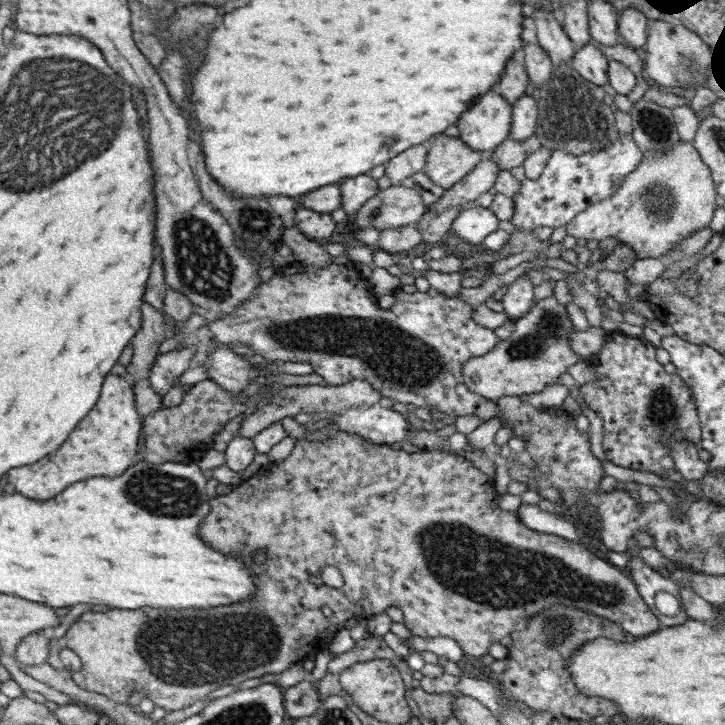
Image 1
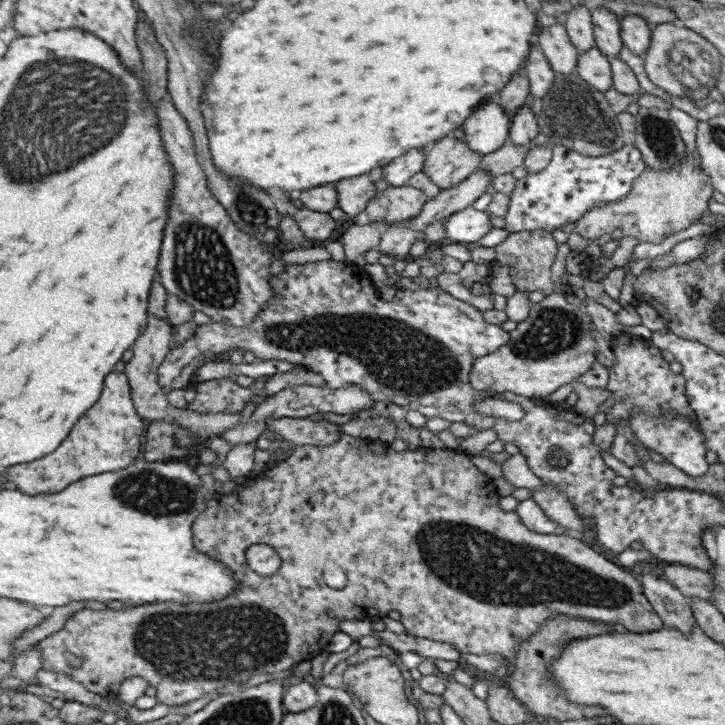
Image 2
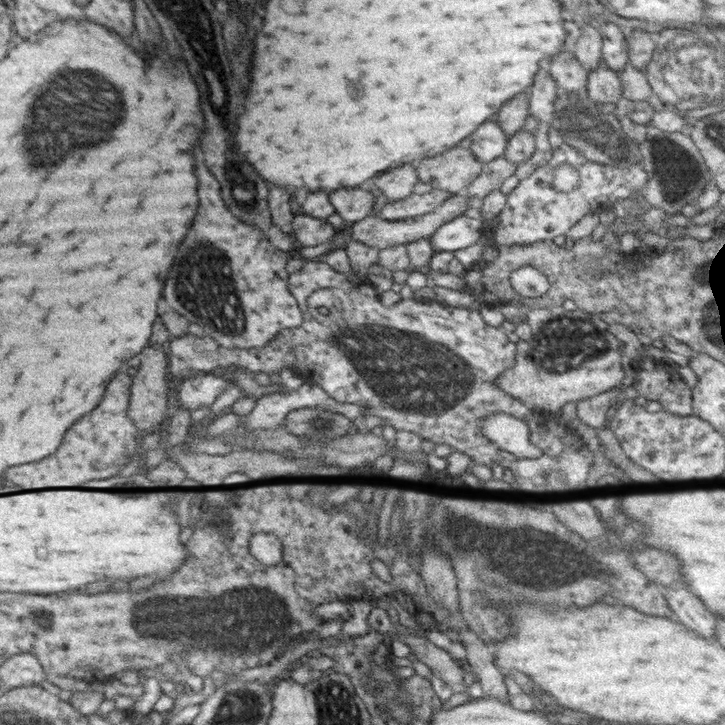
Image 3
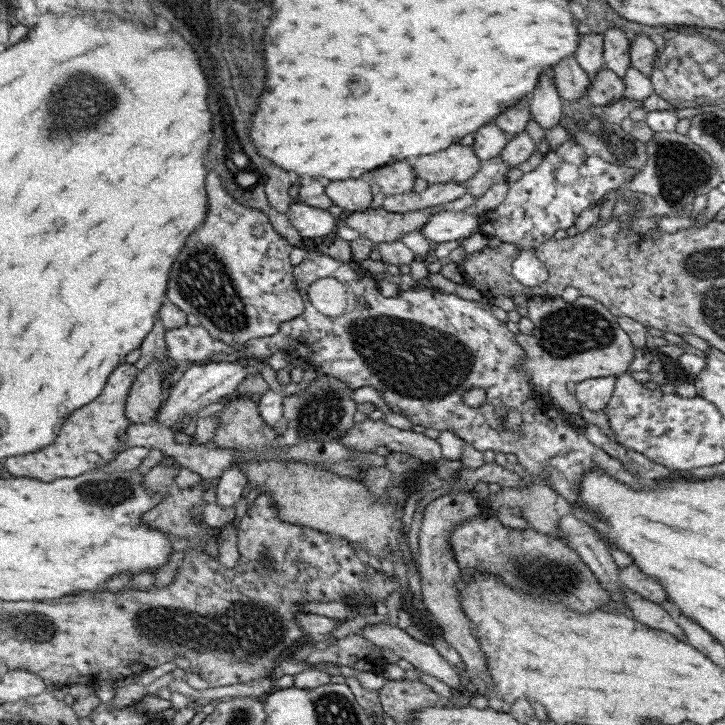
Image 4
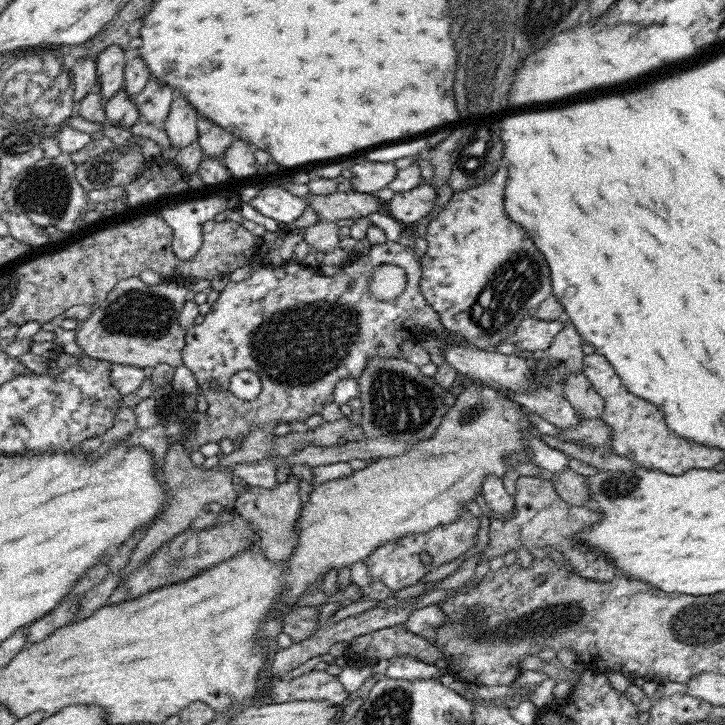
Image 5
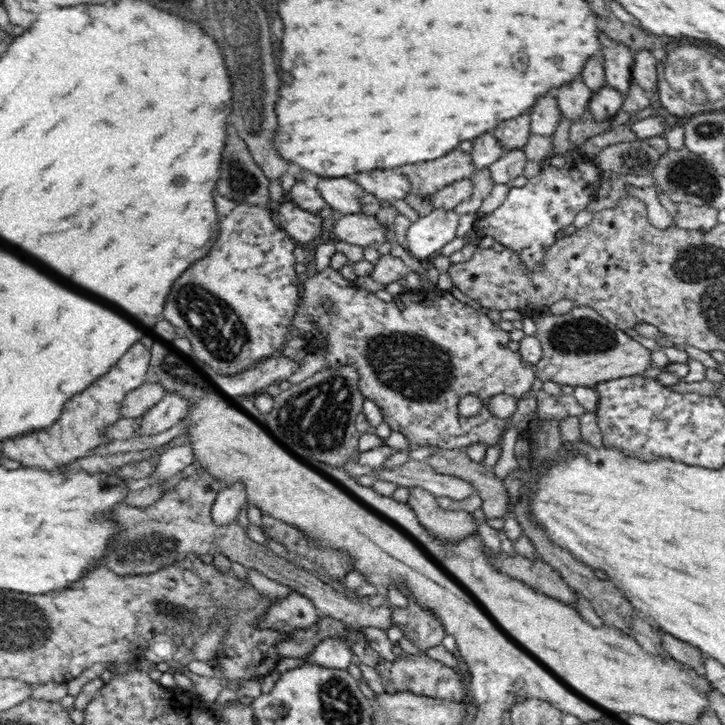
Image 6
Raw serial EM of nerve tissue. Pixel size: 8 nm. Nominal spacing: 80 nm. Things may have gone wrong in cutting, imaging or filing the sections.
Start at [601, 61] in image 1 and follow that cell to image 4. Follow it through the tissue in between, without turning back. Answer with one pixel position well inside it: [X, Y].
[607, 88]

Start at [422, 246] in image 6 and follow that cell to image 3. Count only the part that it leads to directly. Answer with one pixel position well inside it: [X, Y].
[462, 232]

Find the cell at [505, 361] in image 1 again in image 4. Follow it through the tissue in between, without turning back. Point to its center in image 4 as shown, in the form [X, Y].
[574, 342]

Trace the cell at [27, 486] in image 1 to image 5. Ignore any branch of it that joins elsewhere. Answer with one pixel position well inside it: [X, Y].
[637, 431]

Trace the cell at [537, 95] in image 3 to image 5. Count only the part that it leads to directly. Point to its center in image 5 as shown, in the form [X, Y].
[181, 126]

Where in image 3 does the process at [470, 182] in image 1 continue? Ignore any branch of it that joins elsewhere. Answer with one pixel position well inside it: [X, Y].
[377, 233]

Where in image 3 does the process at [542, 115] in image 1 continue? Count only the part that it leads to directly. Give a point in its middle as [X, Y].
[597, 136]

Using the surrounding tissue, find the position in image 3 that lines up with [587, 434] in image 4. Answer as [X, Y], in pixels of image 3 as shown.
[588, 452]

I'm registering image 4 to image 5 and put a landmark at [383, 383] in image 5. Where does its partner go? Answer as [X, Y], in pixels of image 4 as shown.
[338, 392]

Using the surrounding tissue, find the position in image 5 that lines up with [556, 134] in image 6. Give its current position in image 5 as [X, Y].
[170, 147]

